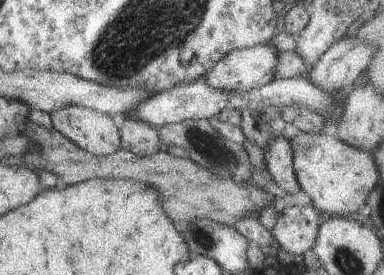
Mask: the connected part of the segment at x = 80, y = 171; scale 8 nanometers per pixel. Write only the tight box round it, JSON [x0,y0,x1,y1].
[21,120,277,228]

